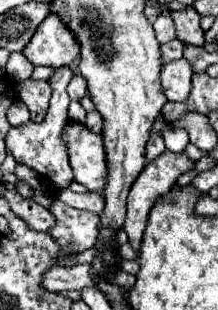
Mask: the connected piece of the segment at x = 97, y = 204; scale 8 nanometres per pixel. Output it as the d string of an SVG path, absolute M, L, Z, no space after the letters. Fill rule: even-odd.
M64 189L64 191L60 191L58 197L60 197L60 201L68 203L74 209L86 209L86 211L94 211L94 213L100 213L104 209L104 197L102 197L102 193L96 193L96 191L86 191L80 195L70 189Z

